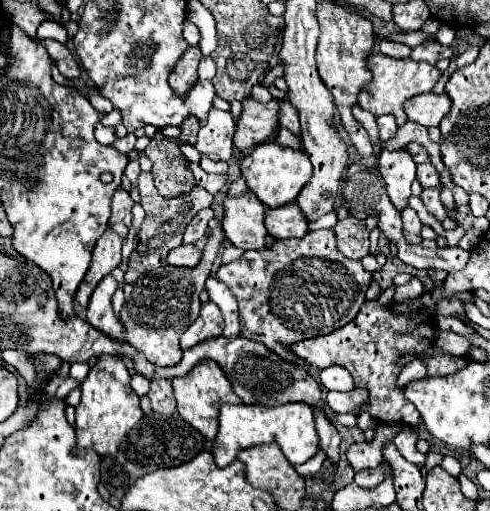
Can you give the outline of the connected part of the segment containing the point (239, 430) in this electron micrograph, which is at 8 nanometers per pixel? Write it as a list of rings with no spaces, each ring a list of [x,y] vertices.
[[[286,403],[280,407],[266,405],[222,405],[218,411],[218,435],[212,441],[212,455],[216,465],[224,467],[236,459],[238,449],[246,449],[260,443],[276,443],[280,445],[284,457],[292,465],[302,465],[320,449],[318,435],[314,429],[312,407],[304,403]]]

